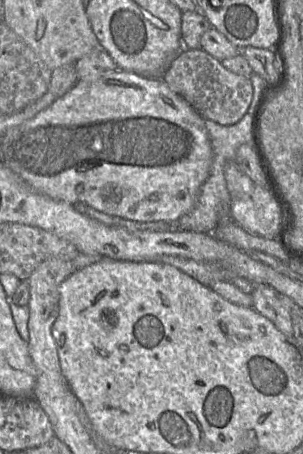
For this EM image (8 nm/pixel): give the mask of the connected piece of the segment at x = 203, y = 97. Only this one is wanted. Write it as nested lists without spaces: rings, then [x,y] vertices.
[[[184,49],[162,77],[169,88],[186,100],[204,119],[221,125],[235,124],[246,114],[253,96],[249,77],[227,70],[202,49]]]

